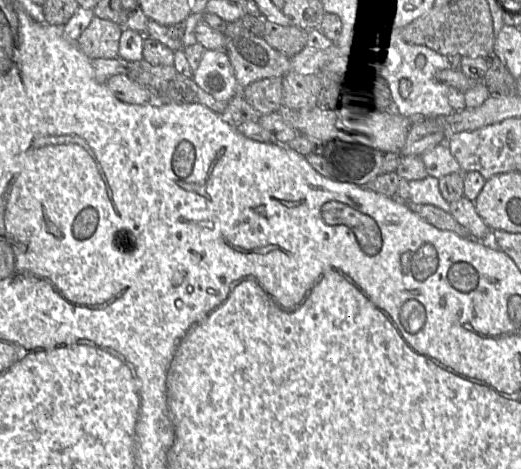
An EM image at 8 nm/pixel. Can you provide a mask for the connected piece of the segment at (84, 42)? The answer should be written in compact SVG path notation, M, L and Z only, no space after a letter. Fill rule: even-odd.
M94 16L76 41L79 49L91 60L118 57L123 28L110 20Z

